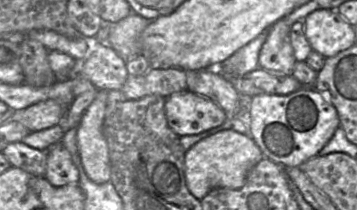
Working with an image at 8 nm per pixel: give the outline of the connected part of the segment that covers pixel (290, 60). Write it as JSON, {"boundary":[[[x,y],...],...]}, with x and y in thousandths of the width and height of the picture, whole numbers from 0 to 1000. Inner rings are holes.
{"boundary":[[[782,95],[751,138],[725,257],[725,324],[770,352],[821,352],[832,286],[812,195],[815,124],[801,95]]]}

